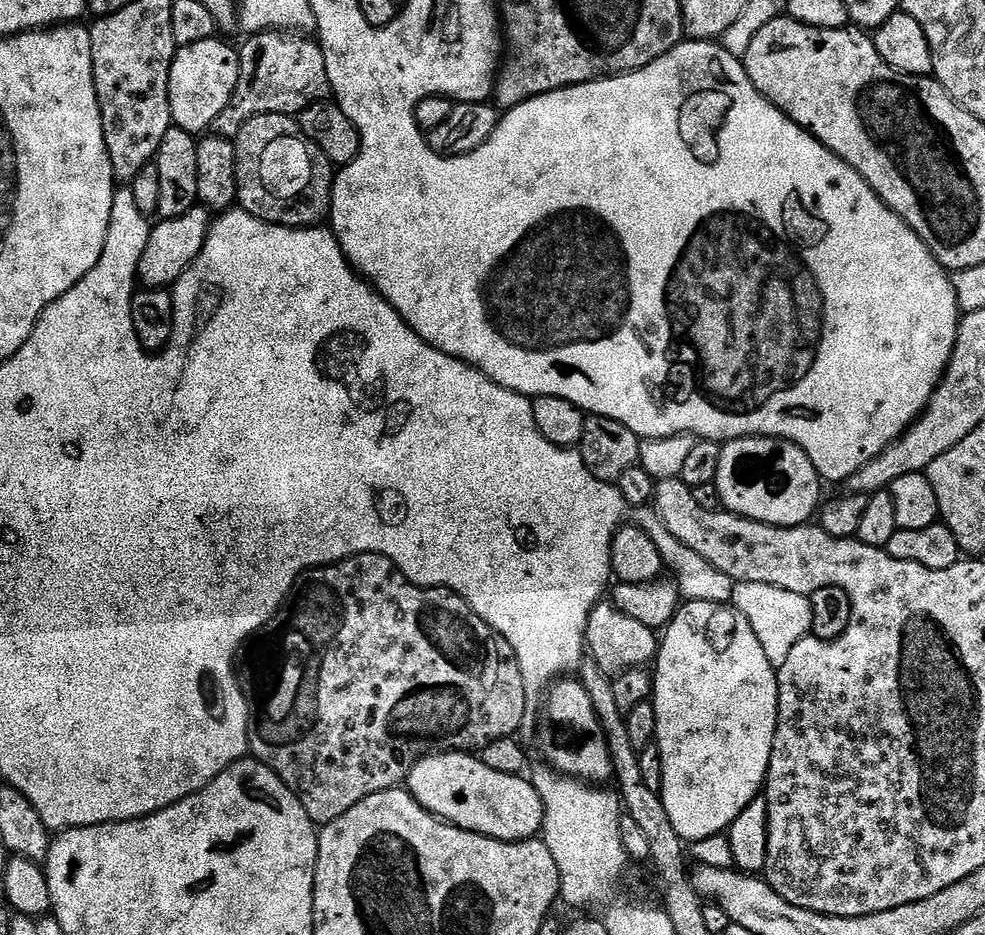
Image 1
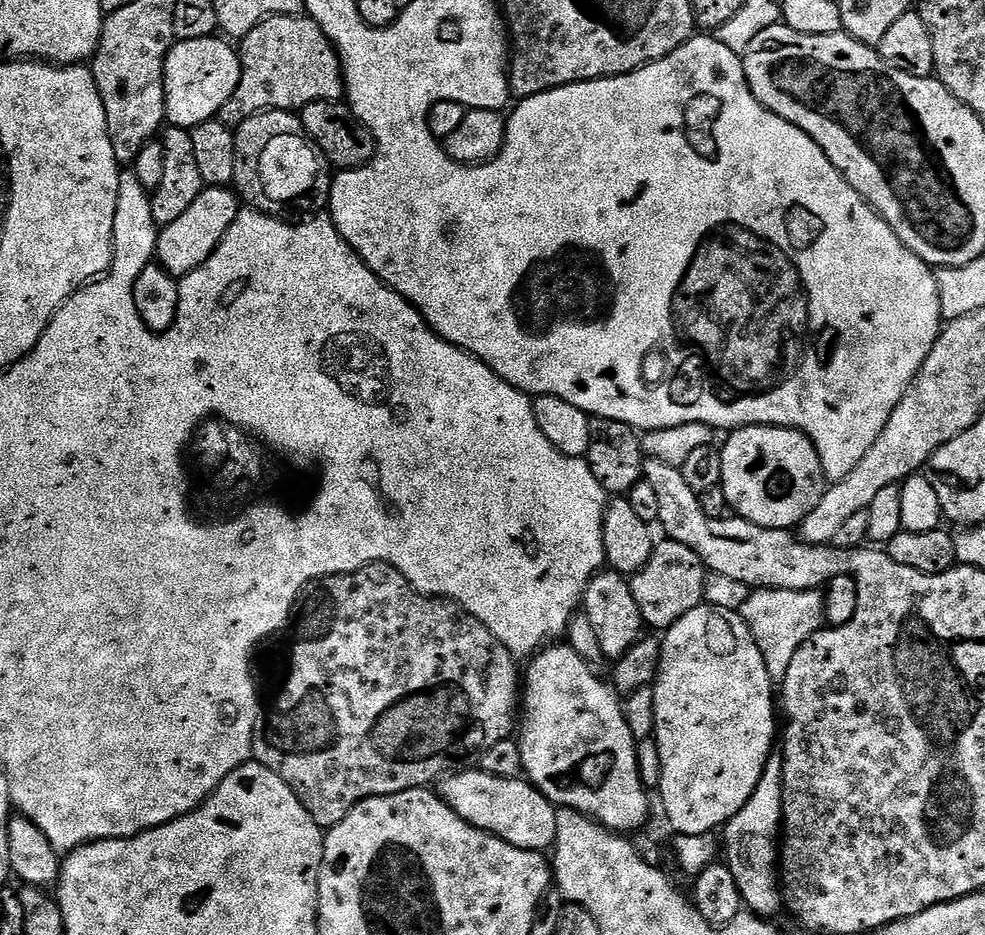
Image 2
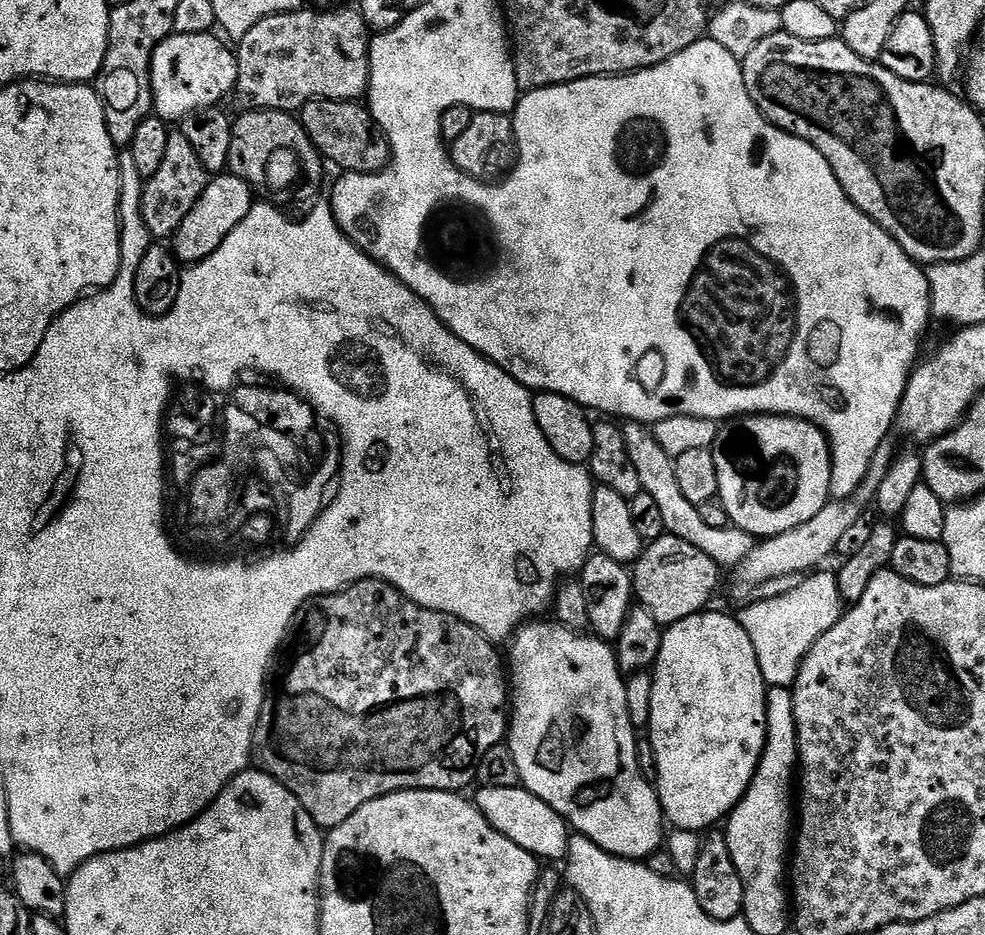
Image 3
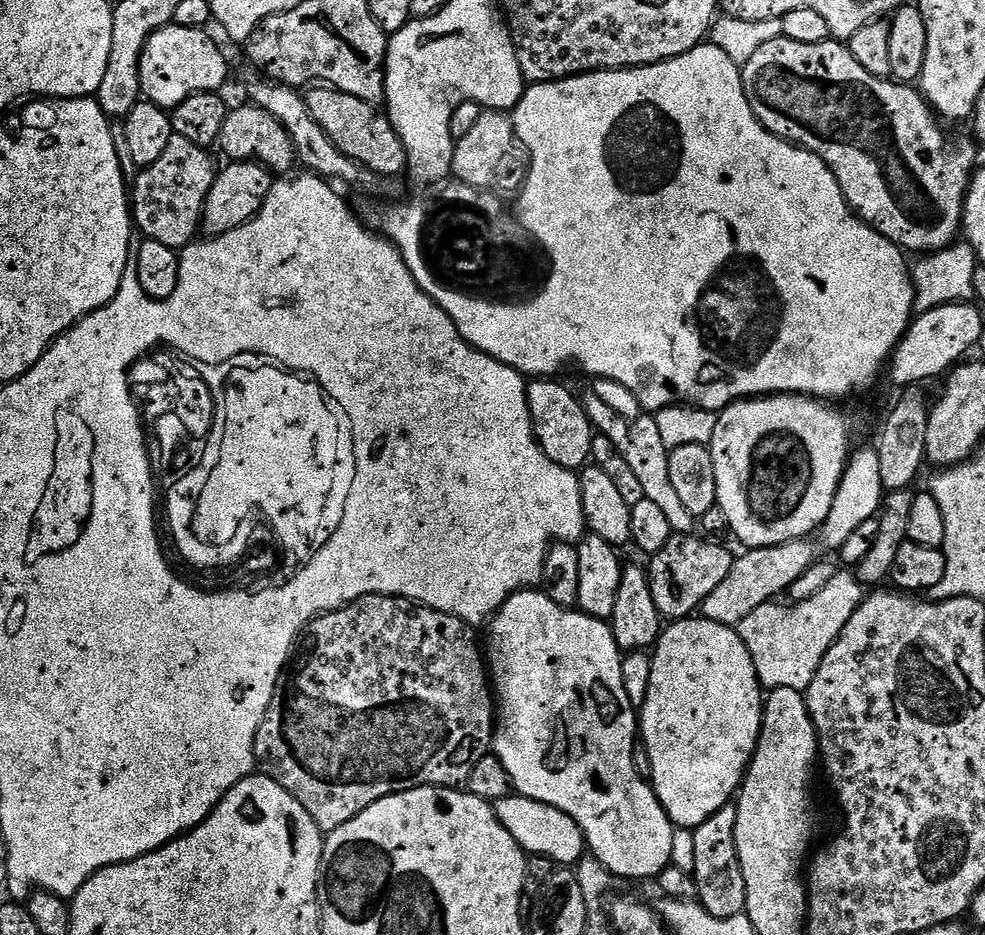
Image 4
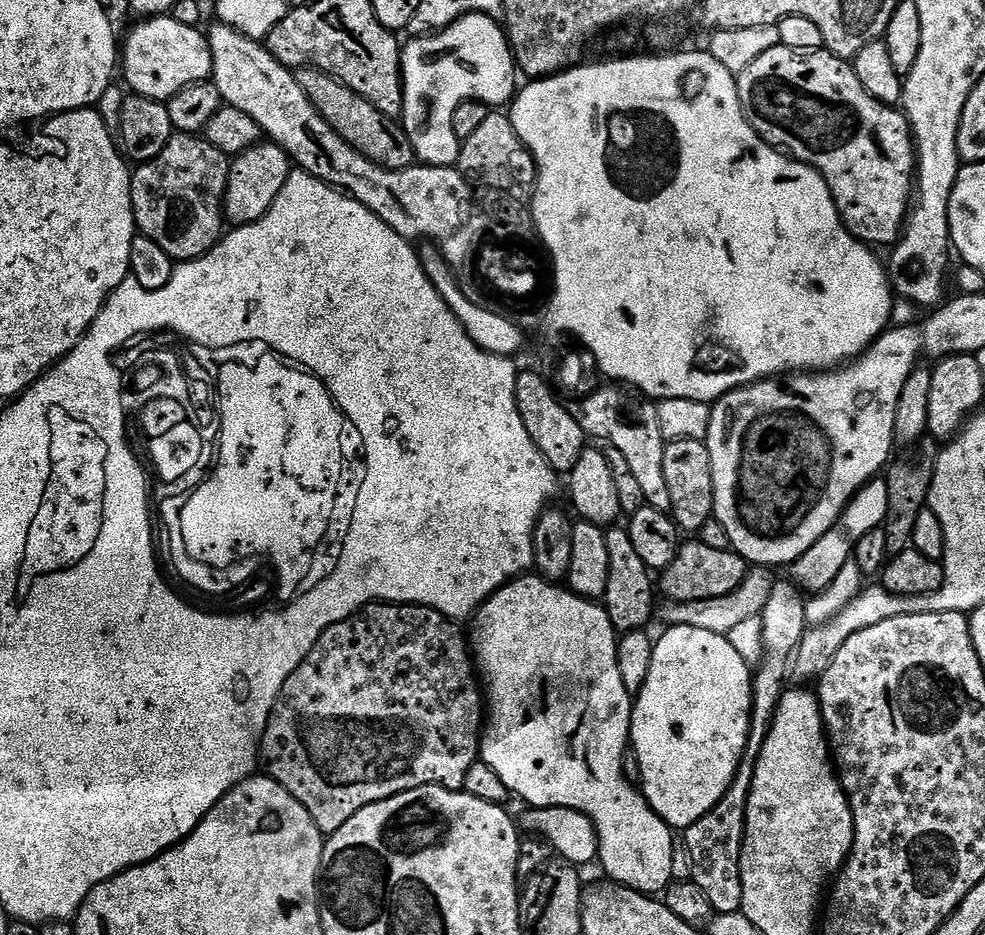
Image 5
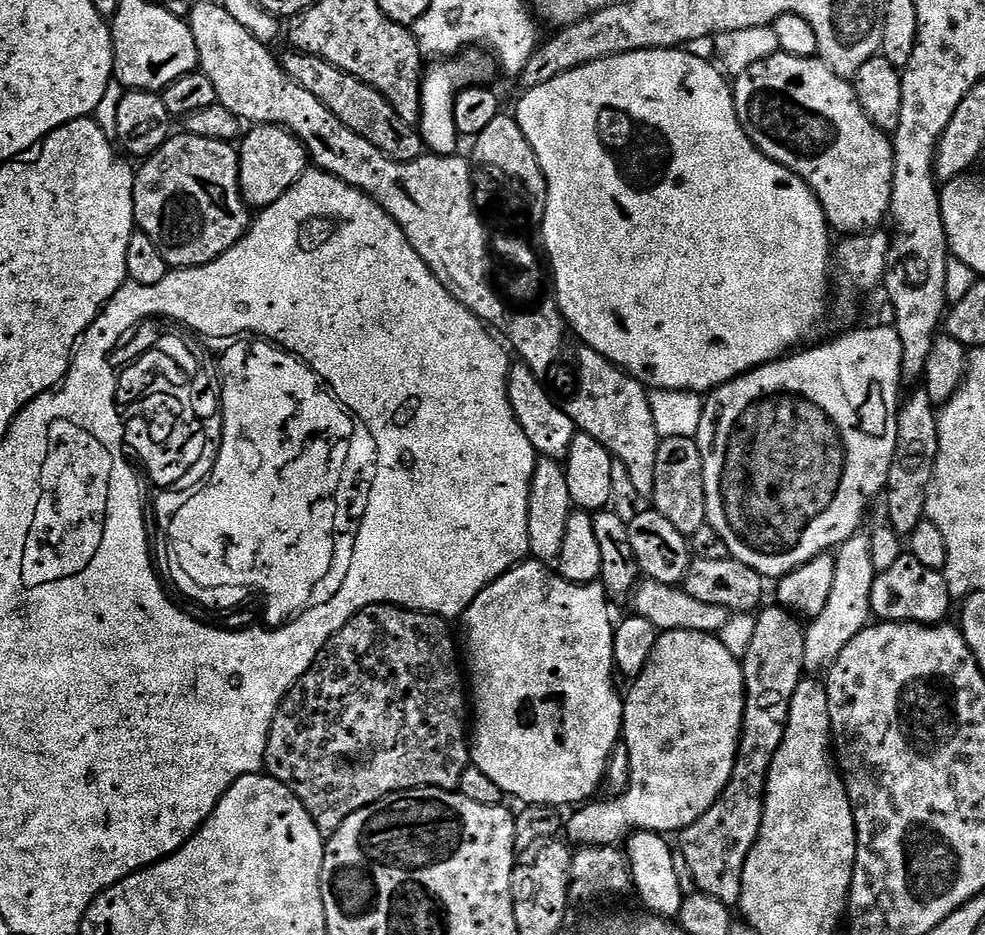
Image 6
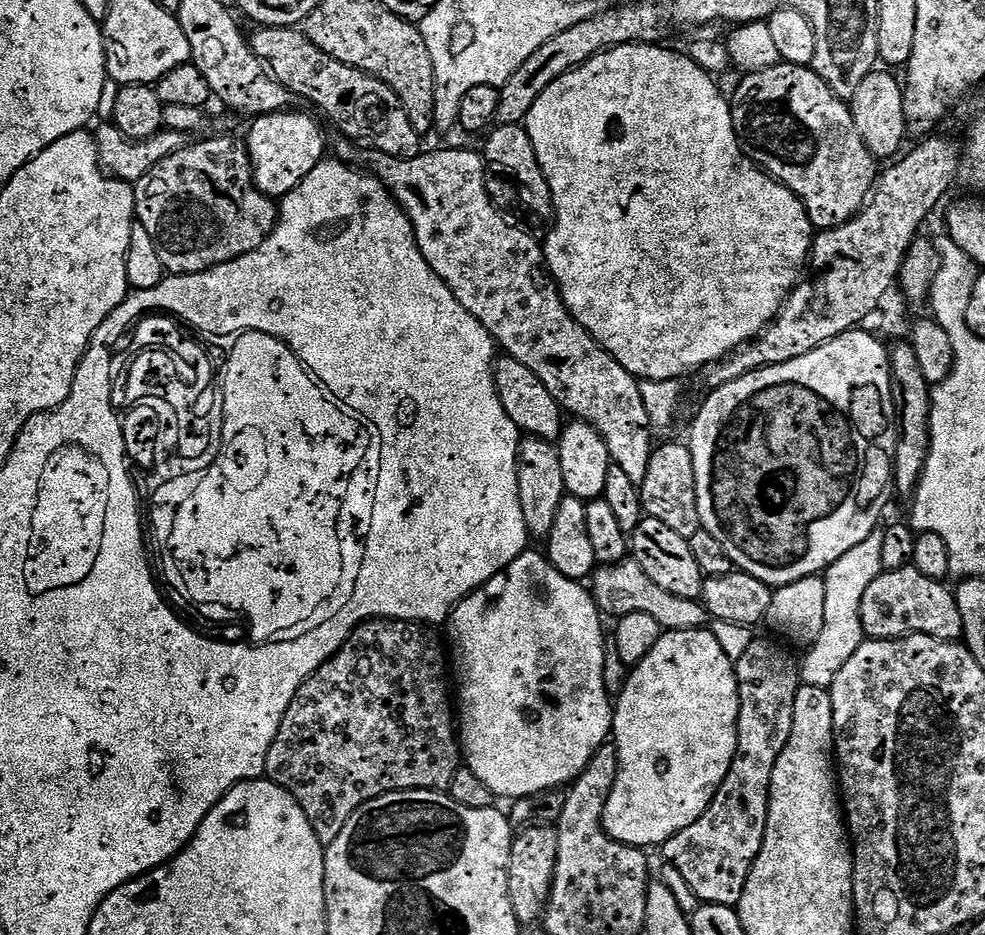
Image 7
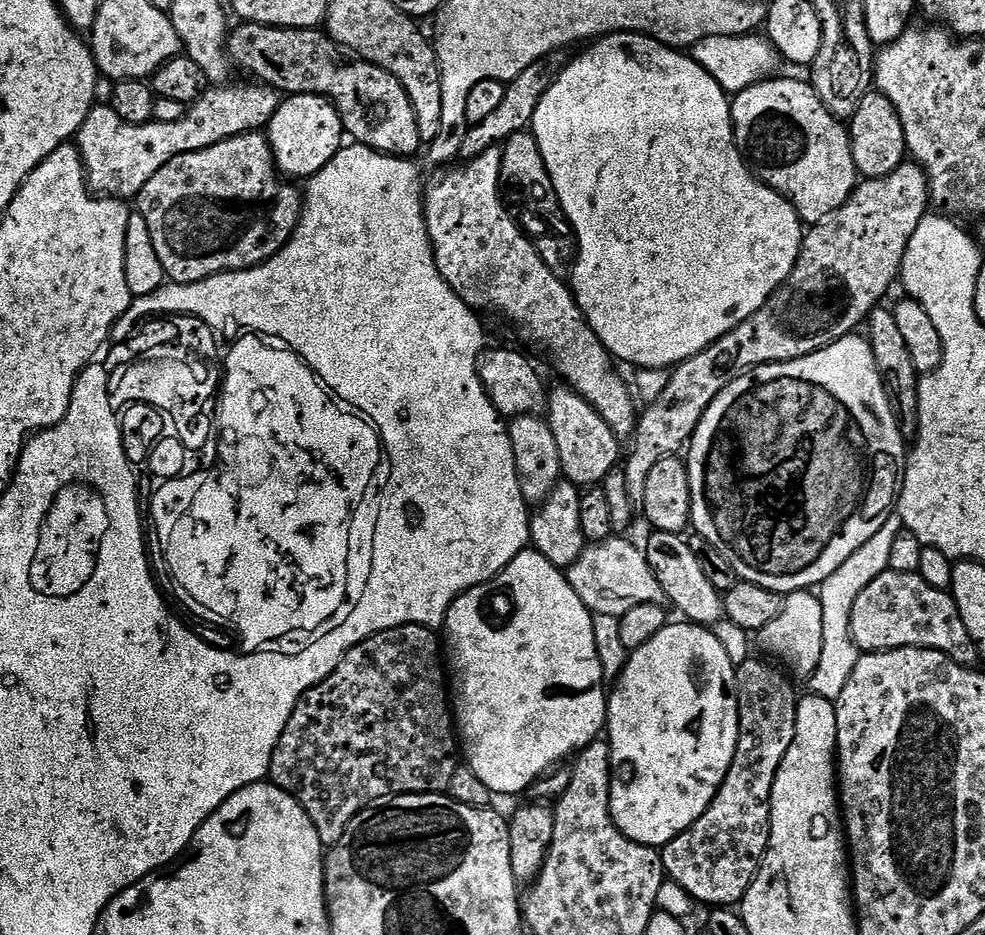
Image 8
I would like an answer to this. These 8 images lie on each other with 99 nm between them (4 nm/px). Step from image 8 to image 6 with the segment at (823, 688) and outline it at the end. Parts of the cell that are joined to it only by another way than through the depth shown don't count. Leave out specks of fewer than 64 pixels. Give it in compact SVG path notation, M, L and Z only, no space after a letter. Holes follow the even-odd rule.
M870 535L851 536L845 544L840 545L835 557L834 590L830 590L826 610L822 610L822 614L818 614L807 625L804 634L806 642L804 666L812 674L820 674L831 668L838 654L846 650L846 642L853 640L863 628L869 627L872 616L870 590L876 581L877 572L874 570L874 562L870 562Z

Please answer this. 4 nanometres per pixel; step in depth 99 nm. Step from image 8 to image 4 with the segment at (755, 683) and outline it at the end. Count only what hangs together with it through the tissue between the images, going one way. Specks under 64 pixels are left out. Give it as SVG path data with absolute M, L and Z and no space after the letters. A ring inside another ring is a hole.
M729 802L722 806L706 822L702 822L692 833L694 840L694 868L690 873L696 882L696 900L714 918L734 918L735 916L745 915L746 906L746 878L742 878L742 866L738 862L738 846L734 842L734 826L738 822L735 803Z

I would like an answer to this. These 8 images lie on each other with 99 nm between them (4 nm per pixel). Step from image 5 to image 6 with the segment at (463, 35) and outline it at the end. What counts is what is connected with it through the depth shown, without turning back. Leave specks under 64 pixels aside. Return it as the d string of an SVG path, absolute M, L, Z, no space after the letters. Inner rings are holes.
M473 46L457 55L455 59L444 58L436 65L429 67L424 74L422 86L422 110L420 111L420 122L418 131L420 137L424 139L424 147L429 153L438 155L450 155L457 151L456 140L458 141L458 133L454 126L454 102L456 96L464 88L473 86L484 86L489 83L488 79L492 76L492 64L494 68L494 60L487 51L481 50L479 47Z

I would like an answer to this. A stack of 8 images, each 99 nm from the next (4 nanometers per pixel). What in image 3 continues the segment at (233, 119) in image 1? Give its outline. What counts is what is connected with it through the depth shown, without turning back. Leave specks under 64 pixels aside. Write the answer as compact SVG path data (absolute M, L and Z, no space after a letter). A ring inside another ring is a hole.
M305 6L299 12L283 12L270 18L262 18L240 39L235 49L238 62L238 78L234 89L234 100L244 110L265 112L299 113L312 100L359 101L368 91L370 58L368 45L370 30L355 7L332 8L329 12L315 12Z

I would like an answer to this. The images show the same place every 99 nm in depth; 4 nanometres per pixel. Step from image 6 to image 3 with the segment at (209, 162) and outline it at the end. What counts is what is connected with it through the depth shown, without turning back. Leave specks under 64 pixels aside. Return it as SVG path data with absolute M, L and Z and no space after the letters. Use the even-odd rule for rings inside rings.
M169 131L166 142L166 154L162 166L149 180L144 181L142 194L142 218L148 227L148 235L152 238L171 238L176 235L178 226L182 226L186 214L194 210L194 206L202 198L210 179L210 173L204 169L194 146L180 131Z

